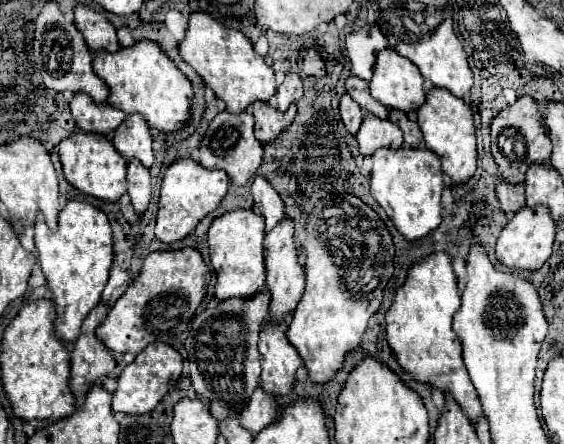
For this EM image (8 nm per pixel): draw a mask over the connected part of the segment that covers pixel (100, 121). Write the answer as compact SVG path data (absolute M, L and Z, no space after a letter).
M76 93L70 101L70 111L76 125L86 133L112 135L126 119L124 111L118 111L110 105L98 105L88 95Z

